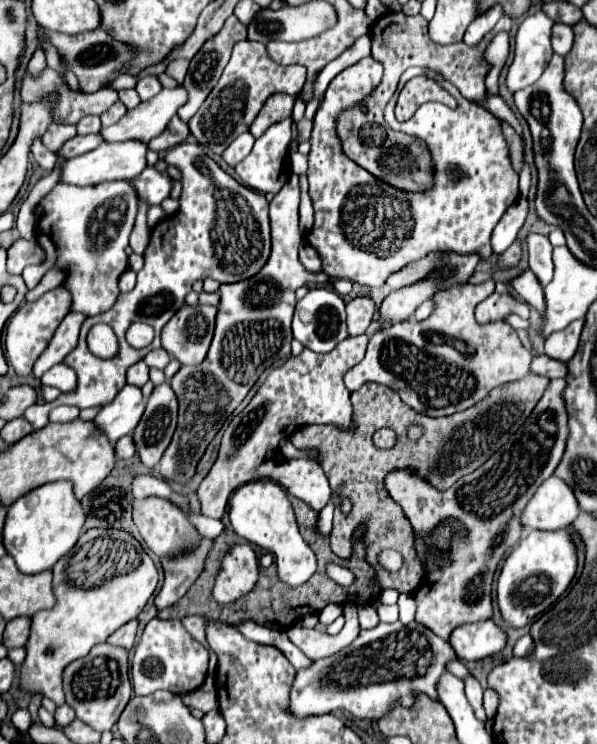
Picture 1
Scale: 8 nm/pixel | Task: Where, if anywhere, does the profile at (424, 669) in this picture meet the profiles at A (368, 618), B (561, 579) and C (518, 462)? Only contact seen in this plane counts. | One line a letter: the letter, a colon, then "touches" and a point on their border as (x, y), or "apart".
A: touches (371, 627)
B: apart
C: touches (431, 630)

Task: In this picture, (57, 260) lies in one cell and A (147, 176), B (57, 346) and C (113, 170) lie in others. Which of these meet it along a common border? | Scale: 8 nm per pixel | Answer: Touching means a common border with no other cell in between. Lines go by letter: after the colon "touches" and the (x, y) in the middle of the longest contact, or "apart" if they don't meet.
A: touches (135, 193)
B: touches (78, 312)
C: touches (95, 183)

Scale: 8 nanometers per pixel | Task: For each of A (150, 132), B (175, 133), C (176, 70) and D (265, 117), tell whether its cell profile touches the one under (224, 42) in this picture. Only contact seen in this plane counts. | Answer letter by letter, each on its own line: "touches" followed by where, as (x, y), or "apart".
A: touches (186, 100)
B: touches (181, 119)
C: touches (186, 72)
D: apart

